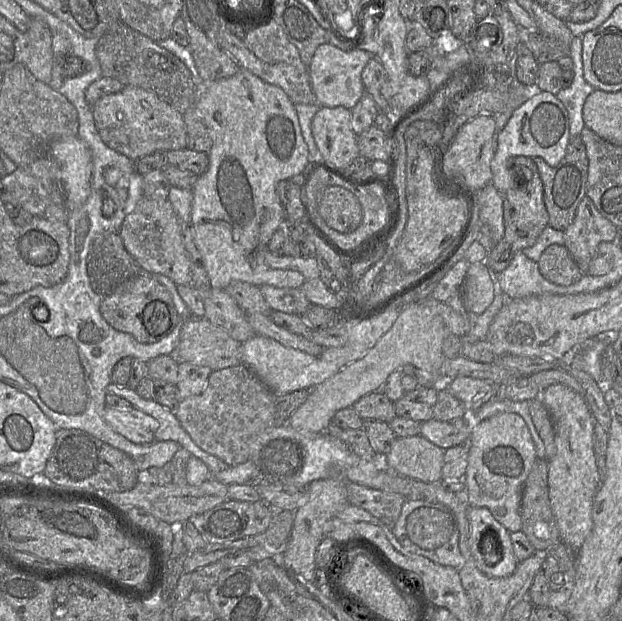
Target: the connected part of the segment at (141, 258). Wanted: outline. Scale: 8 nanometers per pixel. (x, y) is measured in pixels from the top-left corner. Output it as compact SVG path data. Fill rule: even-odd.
M143 196L135 209L126 215L119 235L126 251L143 270L165 275L176 285L191 284L190 260L182 239L182 223L168 199Z

